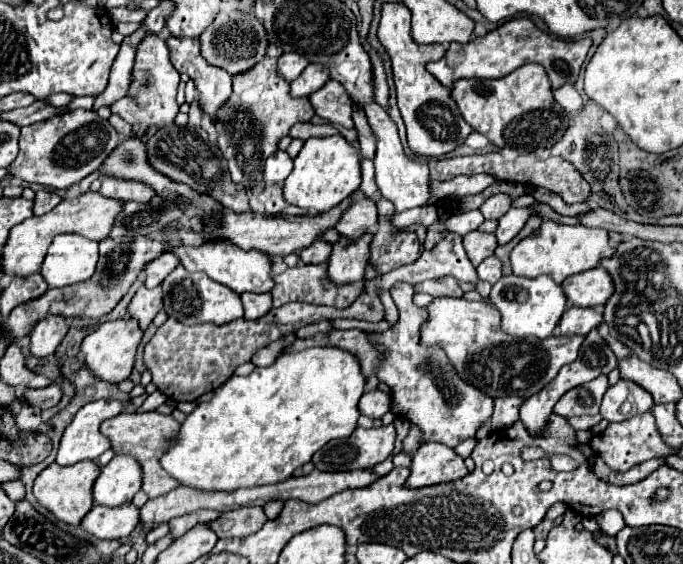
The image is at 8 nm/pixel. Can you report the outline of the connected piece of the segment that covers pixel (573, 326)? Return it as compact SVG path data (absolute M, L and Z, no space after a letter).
M568 308L562 314L554 332L560 336L572 336L572 334L586 336L592 328L600 326L600 322L602 316L596 314L592 308Z

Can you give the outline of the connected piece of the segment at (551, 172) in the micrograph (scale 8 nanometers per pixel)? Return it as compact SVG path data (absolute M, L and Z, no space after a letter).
M498 152L490 154L472 154L472 156L454 156L454 158L442 158L442 160L430 160L430 176L432 180L452 180L454 176L460 174L492 174L500 180L514 182L514 184L530 184L534 188L546 188L550 192L556 192L566 204L576 204L576 202L586 202L590 198L590 184L584 180L584 176L564 158L560 156L550 156L546 160L536 158L534 154L524 154L518 156L516 160L504 160Z

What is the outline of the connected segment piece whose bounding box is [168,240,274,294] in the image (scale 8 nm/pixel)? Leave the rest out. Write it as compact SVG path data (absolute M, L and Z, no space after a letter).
M208 240L202 246L168 246L172 254L180 258L180 264L188 272L206 272L212 280L232 288L234 292L270 292L272 280L270 280L270 260L266 254L258 250L242 250L236 244L230 244L230 240Z

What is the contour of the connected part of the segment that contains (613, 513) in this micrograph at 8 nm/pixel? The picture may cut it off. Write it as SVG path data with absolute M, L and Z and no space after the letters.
M607 510L595 517L600 528L609 536L616 536L626 524L624 518L618 510Z

